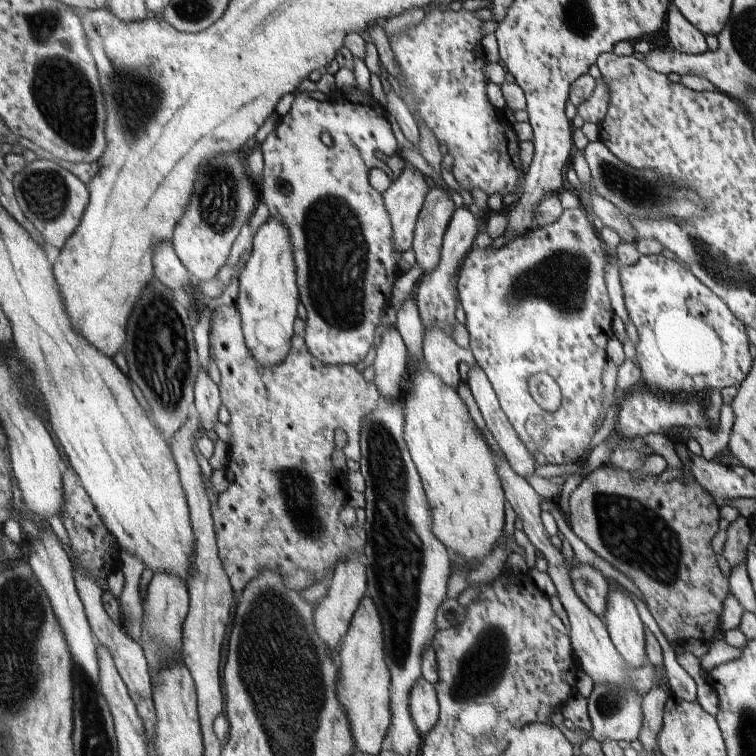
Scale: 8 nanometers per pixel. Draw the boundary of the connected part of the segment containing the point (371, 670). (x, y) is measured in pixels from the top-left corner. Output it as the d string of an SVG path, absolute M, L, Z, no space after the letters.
M366 594L353 614L349 629L345 634L344 648L340 654L336 654L339 666L338 698L349 716L356 751L369 755L379 754L382 740L390 728L391 672L384 660L384 632L377 606L374 604L373 598Z

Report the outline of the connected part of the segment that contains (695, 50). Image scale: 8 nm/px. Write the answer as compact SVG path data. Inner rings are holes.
M674 3L668 5L663 31L669 46L679 53L699 55L708 51L703 32L690 24Z

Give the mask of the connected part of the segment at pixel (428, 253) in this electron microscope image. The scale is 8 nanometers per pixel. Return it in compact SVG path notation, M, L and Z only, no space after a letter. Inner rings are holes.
M438 186L430 187L416 219L412 247L423 274L438 266L443 236L456 209L452 194Z

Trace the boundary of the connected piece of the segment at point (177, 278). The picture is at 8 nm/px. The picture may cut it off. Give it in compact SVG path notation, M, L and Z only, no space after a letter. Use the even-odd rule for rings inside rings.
M160 242L158 246L155 246L152 262L154 277L166 288L180 293L189 286L192 278L176 256L173 242Z

